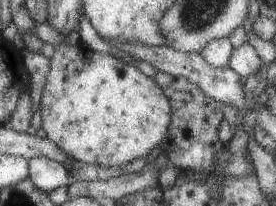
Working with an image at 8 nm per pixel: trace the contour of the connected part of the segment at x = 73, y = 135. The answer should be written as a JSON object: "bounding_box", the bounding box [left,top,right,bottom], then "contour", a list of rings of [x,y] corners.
{"bounding_box":[40,43,171,168],"contour":[[[83,43],[60,44],[49,59],[46,83],[40,95],[41,127],[52,143],[77,162],[112,168],[144,158],[165,139],[171,120],[169,99],[153,78],[110,54],[95,52]]]}

